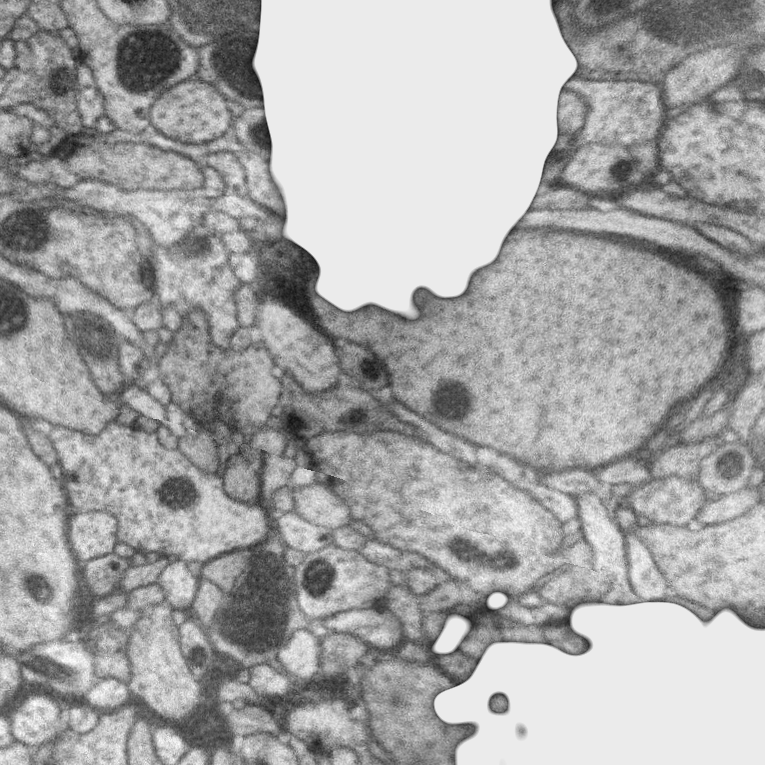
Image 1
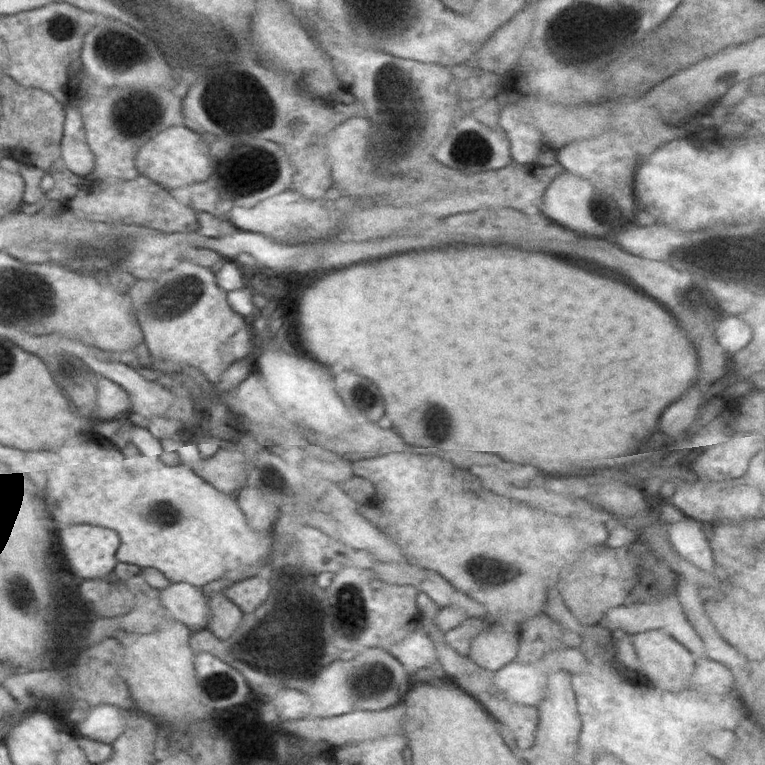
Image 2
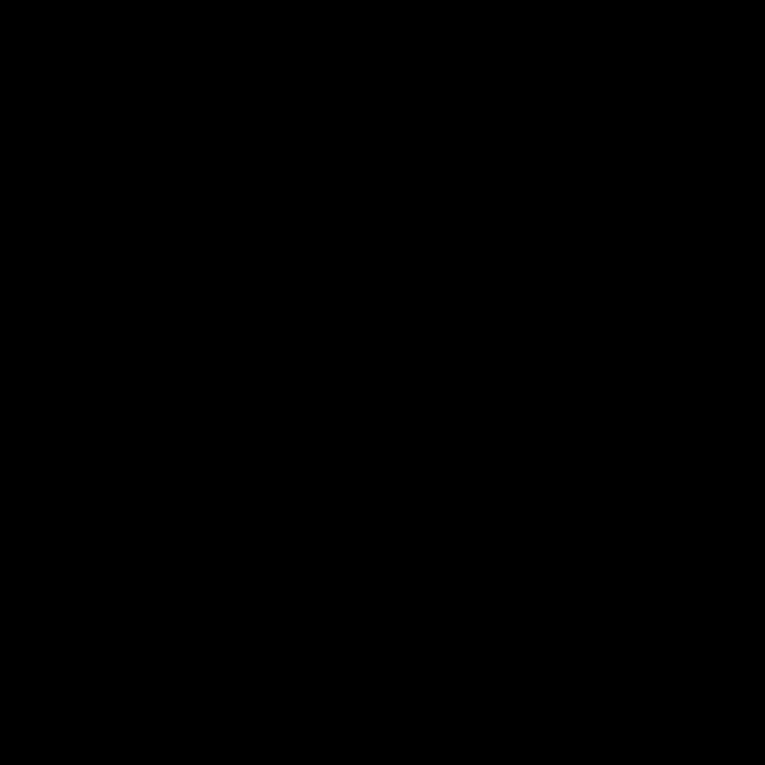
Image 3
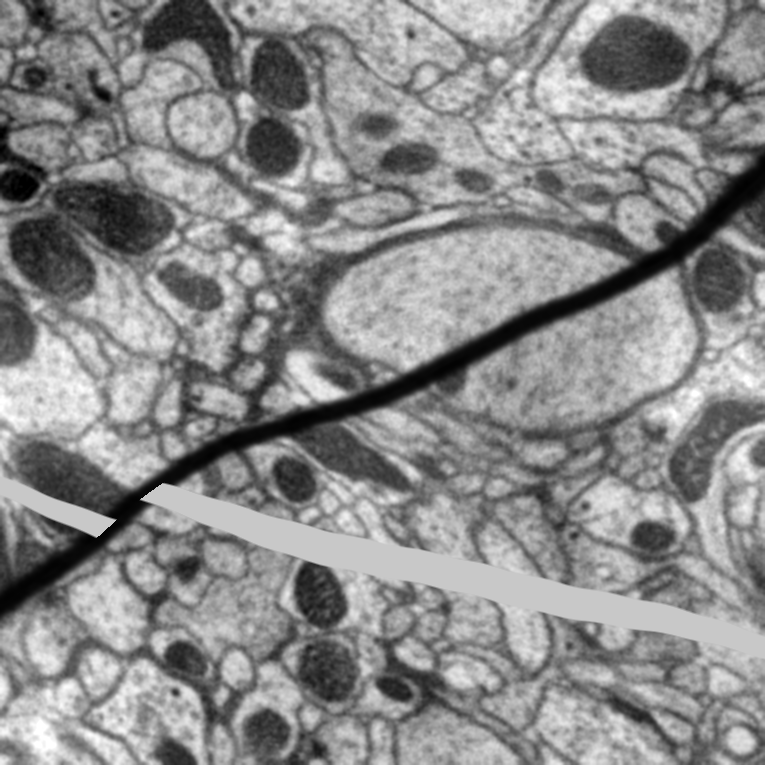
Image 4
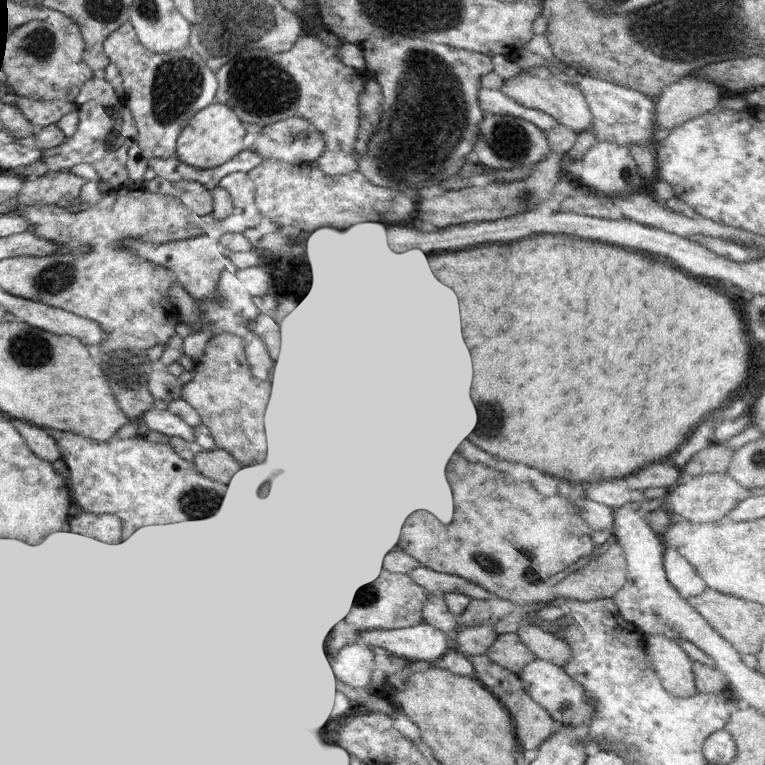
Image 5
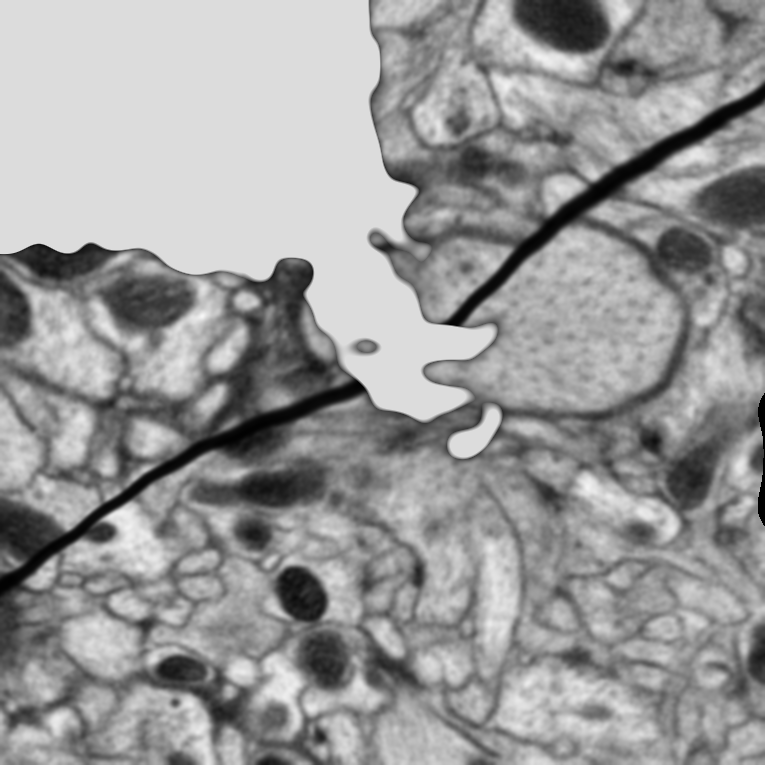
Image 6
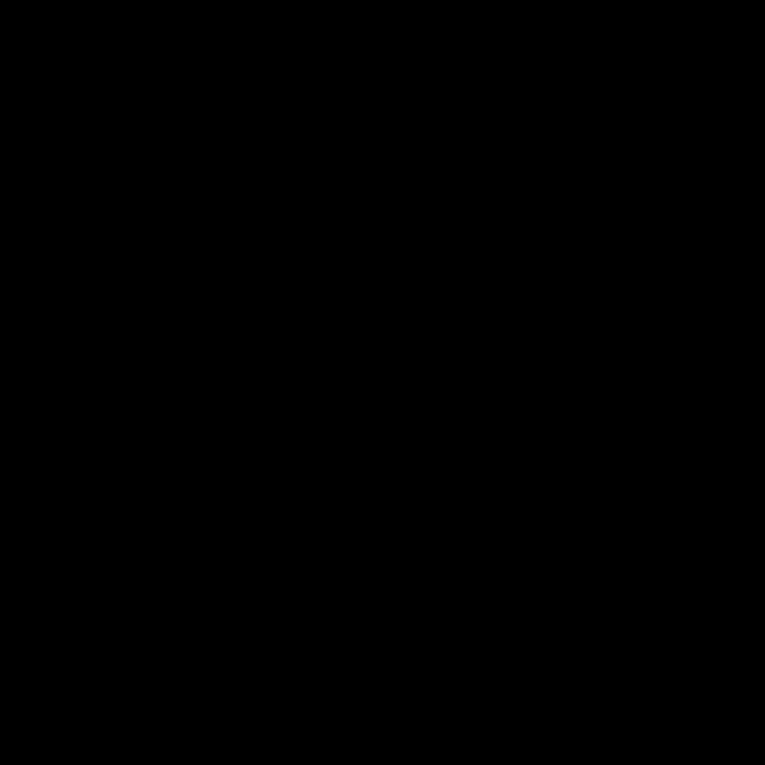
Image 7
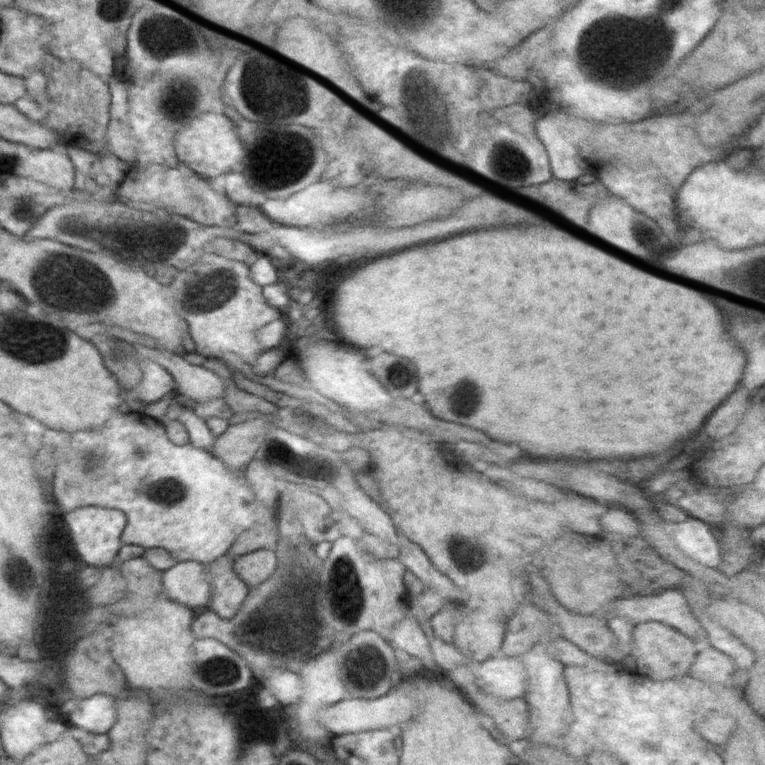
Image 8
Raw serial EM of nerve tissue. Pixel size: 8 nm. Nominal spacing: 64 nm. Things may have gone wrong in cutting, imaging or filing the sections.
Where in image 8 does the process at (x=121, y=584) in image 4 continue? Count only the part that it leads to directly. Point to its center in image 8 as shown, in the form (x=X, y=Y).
(x=155, y=648)

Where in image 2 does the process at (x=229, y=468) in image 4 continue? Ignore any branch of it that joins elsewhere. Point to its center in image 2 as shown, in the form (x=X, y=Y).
(x=259, y=515)

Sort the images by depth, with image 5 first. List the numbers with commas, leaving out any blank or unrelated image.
5, 1, 2, 8, 6, 4

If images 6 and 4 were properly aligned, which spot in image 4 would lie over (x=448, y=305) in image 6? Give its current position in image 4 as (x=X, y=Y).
(x=532, y=291)

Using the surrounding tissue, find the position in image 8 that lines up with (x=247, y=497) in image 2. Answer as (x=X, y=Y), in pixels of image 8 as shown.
(x=256, y=468)

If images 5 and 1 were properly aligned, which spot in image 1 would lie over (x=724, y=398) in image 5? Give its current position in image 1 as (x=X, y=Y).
(x=702, y=395)

